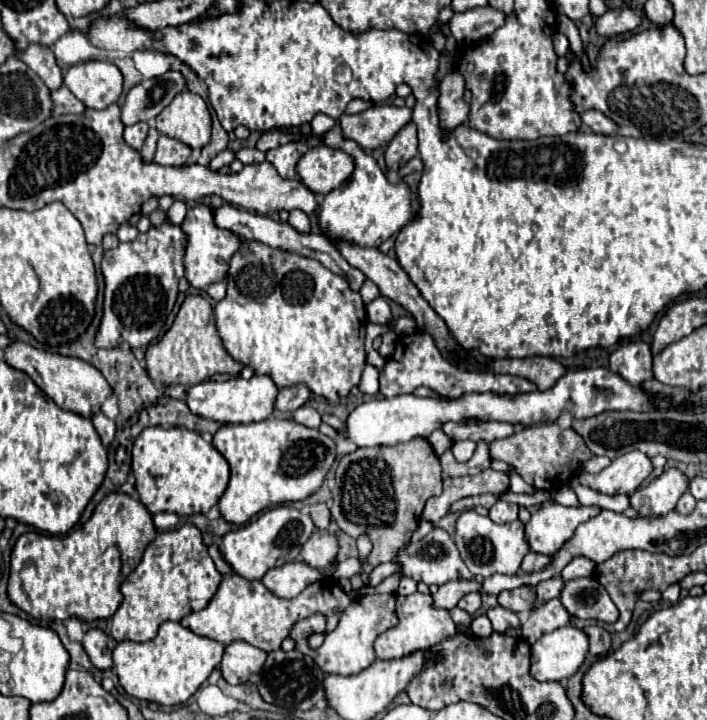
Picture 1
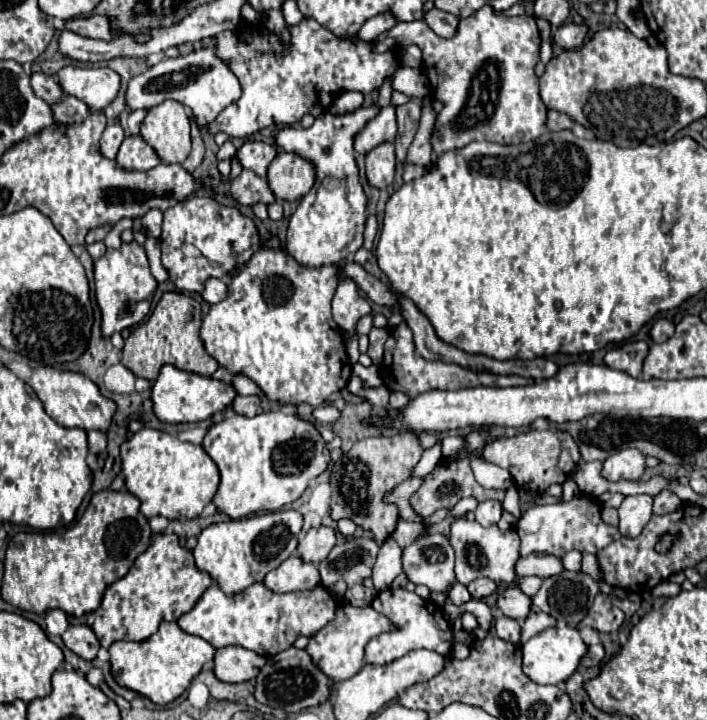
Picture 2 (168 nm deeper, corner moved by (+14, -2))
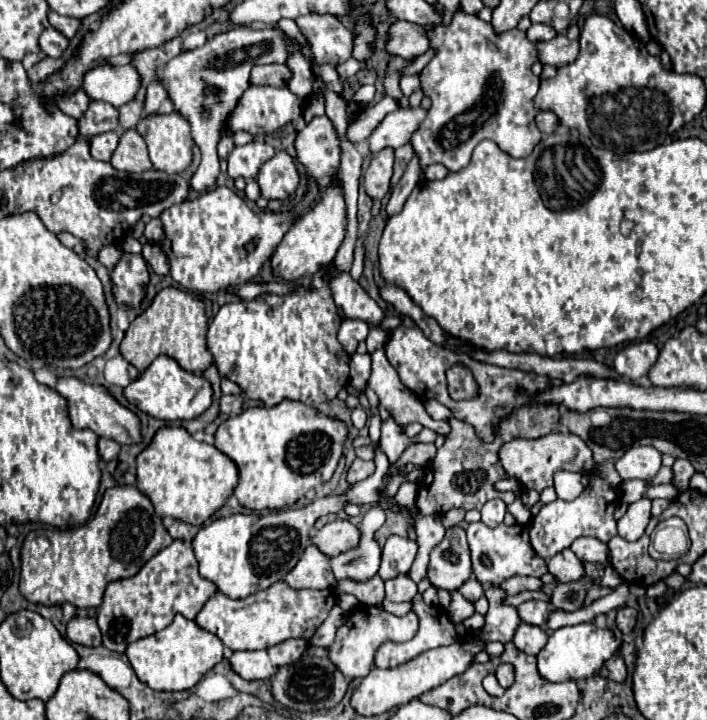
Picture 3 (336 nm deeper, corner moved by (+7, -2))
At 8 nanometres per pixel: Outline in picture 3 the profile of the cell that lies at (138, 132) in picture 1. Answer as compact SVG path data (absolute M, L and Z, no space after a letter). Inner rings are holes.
M104 132L104 134L90 138L90 154L96 160L108 162L112 152L116 150L116 146L118 146L118 134L116 132Z

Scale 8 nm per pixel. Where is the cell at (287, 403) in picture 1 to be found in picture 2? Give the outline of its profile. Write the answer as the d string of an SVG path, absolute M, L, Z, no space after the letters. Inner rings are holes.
M237 396L231 408L243 416L257 416L263 412L259 396Z

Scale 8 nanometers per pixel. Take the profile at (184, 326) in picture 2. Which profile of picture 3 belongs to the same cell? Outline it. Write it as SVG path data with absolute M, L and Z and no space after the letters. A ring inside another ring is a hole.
M162 288L152 304L130 322L126 336L120 344L120 354L136 366L140 372L146 370L152 360L160 354L174 358L184 370L202 374L212 364L212 354L206 348L206 332L208 332L208 318L204 310L204 302L186 290L180 288Z

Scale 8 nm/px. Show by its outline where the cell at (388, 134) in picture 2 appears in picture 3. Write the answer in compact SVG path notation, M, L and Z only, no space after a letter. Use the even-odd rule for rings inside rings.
M398 108L390 112L380 126L370 134L370 150L378 154L382 148L400 148L410 142L412 134L418 130L420 122L426 117L427 110L418 108Z

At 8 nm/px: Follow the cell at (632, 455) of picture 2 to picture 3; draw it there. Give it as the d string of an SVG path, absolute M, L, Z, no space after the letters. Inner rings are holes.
M634 446L616 460L616 470L622 480L652 480L662 466L662 454L654 446Z

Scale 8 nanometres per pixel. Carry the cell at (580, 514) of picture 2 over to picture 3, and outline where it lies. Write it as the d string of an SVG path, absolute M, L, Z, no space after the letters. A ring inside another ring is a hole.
M608 460L608 462L598 464L598 470L594 478L590 480L588 488L576 500L566 502L566 500L556 498L554 502L544 504L528 526L530 540L532 540L536 554L542 558L552 558L560 550L570 548L570 544L580 536L594 536L602 542L608 542L612 536L616 536L614 510L618 506L620 484L622 484L622 478L620 474L616 474L614 460Z

